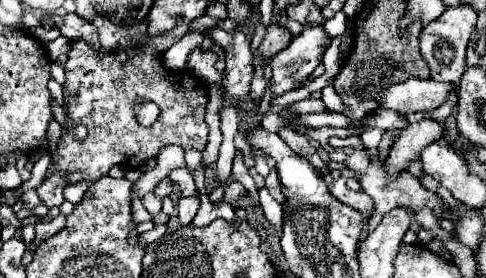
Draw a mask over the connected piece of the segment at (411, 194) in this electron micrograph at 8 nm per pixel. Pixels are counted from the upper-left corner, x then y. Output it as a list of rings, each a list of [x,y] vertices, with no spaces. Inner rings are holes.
[[[363,148],[363,150],[355,150],[351,156],[347,156],[343,150],[329,150],[329,158],[331,158],[331,160],[337,160],[337,162],[345,162],[349,170],[361,174],[361,180],[359,180],[359,182],[361,182],[363,192],[367,192],[367,194],[375,200],[375,212],[371,214],[371,218],[369,218],[369,222],[367,222],[367,230],[369,230],[369,232],[373,232],[373,230],[377,228],[377,224],[383,220],[383,216],[385,216],[387,212],[391,212],[393,208],[399,208],[399,206],[401,206],[401,208],[407,208],[407,210],[413,210],[413,212],[419,212],[419,210],[425,206],[425,208],[429,208],[429,210],[435,214],[437,222],[443,220],[443,216],[445,216],[445,202],[439,198],[437,192],[425,190],[425,188],[421,186],[421,182],[419,182],[413,174],[405,172],[405,174],[401,174],[401,176],[397,176],[397,178],[389,178],[387,172],[385,172],[385,162],[381,162],[379,158],[369,162],[369,156],[367,156],[365,148]]]

